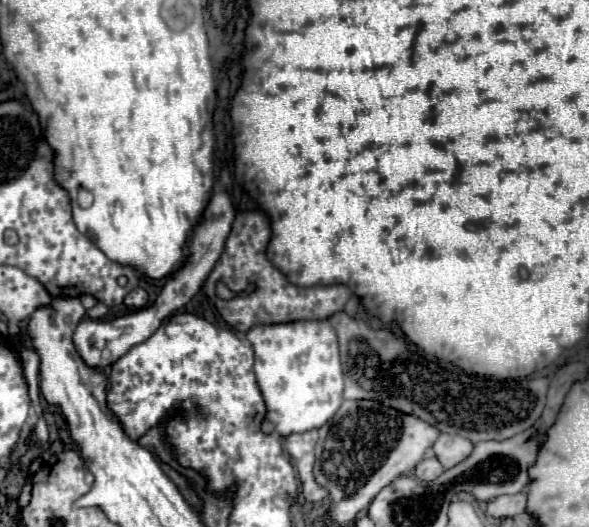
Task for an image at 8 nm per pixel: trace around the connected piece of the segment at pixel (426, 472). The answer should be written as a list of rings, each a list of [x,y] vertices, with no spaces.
[[[427,456],[425,460],[421,460],[415,468],[415,478],[421,482],[433,482],[439,474],[443,472],[441,464],[437,462],[435,456]]]

